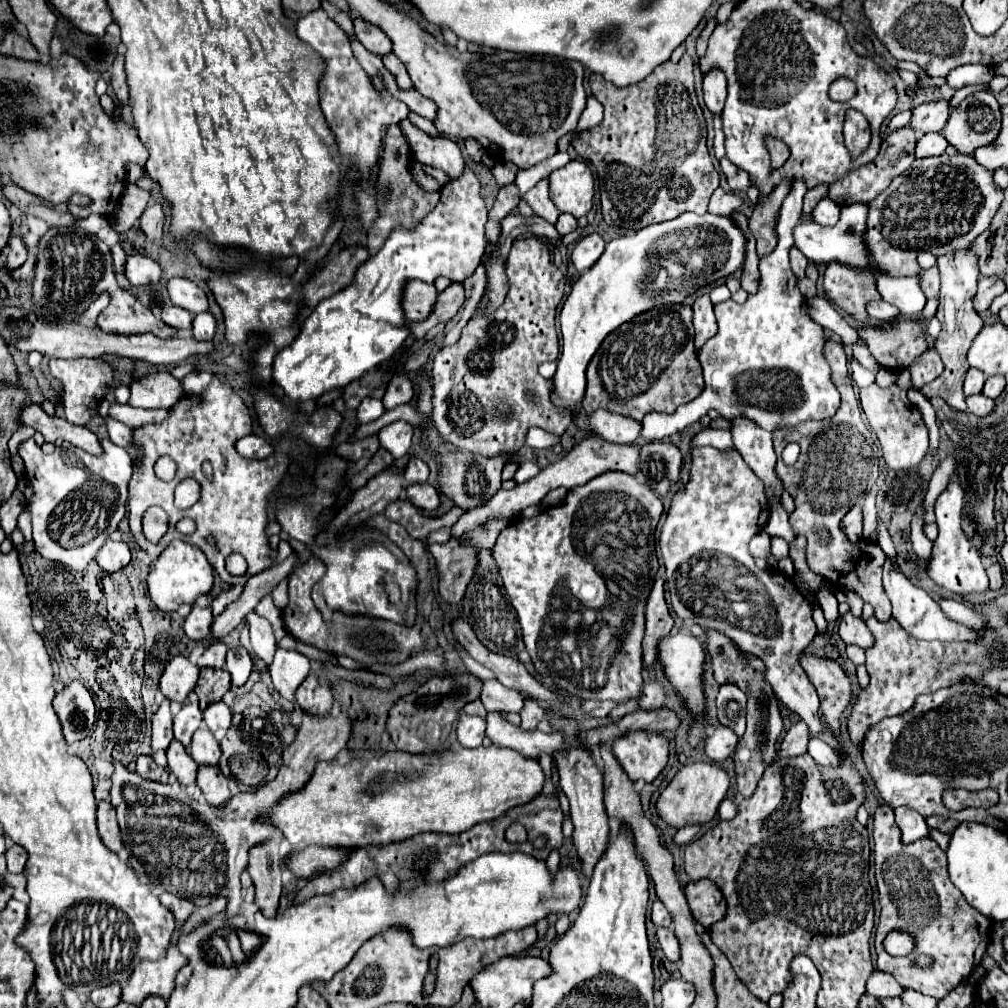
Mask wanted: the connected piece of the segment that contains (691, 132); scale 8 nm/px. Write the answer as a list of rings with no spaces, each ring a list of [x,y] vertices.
[[[685,53],[679,63],[665,61],[649,77],[645,77],[645,81],[629,87],[615,87],[595,73],[591,75],[589,83],[591,93],[605,107],[605,117],[597,127],[579,133],[579,137],[573,139],[573,147],[597,169],[601,207],[603,215],[607,213],[605,219],[609,219],[609,223],[615,227],[637,231],[653,223],[675,219],[683,211],[695,211],[703,215],[707,211],[711,193],[719,187],[719,173],[711,163],[705,143],[707,127],[693,87],[693,59]]]

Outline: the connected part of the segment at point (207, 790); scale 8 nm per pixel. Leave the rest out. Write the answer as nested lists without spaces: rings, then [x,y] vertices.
[[[217,765],[199,767],[197,785],[203,791],[203,797],[209,805],[223,805],[231,797],[229,787],[227,787],[227,777],[221,773]]]

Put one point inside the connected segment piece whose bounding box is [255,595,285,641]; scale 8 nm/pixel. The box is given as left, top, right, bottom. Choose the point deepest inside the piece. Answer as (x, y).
(266, 609)

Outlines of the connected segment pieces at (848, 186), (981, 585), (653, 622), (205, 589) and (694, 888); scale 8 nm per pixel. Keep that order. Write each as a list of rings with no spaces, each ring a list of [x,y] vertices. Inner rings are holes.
[[[901,127],[901,129],[893,131],[891,135],[887,135],[883,139],[881,151],[871,163],[861,165],[857,169],[851,169],[851,173],[845,173],[843,177],[839,177],[829,187],[829,199],[833,199],[841,207],[849,205],[849,203],[867,203],[867,201],[871,201],[871,197],[881,193],[891,183],[891,177],[897,177],[899,173],[903,173],[911,167],[911,163],[915,161],[915,143],[917,143],[917,139],[915,139],[913,129]]]
[[[953,481],[947,485],[947,489],[939,495],[935,503],[935,515],[939,525],[939,537],[933,543],[933,559],[929,563],[929,577],[943,589],[957,593],[957,595],[971,595],[971,593],[983,593],[989,589],[989,579],[985,573],[983,559],[979,551],[971,545],[971,541],[965,537],[961,529],[961,511],[963,511],[963,487],[959,481]]]
[[[657,577],[653,583],[653,589],[647,597],[647,605],[645,605],[645,635],[641,641],[643,667],[651,667],[655,663],[657,639],[667,635],[671,631],[671,627],[673,627],[673,619],[669,615],[667,603],[665,603],[663,579]]]
[[[171,541],[171,545],[159,555],[159,559],[151,565],[149,577],[147,577],[147,585],[149,585],[149,595],[151,601],[163,609],[163,611],[177,611],[177,607],[181,603],[193,603],[197,599],[197,595],[207,595],[213,587],[213,569],[207,561],[207,557],[203,555],[201,549],[195,549],[193,545],[187,545],[185,541]]]
[[[709,879],[691,881],[685,885],[685,895],[689,901],[691,913],[699,925],[709,927],[713,925],[713,921],[723,919],[725,901],[713,881]]]

